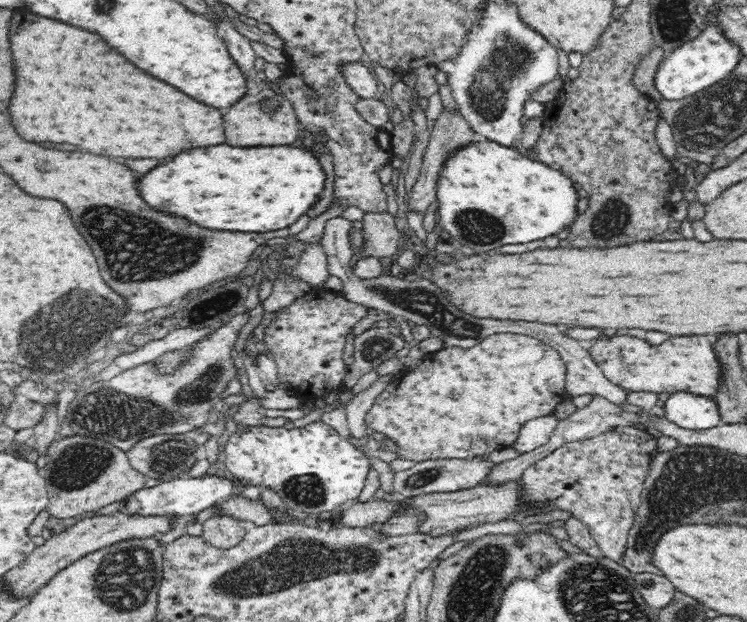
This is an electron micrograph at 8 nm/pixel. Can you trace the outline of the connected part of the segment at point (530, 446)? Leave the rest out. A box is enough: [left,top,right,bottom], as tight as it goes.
[512,414,558,454]

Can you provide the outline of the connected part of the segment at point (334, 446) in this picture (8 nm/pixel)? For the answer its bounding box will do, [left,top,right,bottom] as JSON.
[222,420,370,515]

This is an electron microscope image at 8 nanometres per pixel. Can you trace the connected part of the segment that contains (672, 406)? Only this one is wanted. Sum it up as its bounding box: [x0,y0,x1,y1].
[664,392,720,429]

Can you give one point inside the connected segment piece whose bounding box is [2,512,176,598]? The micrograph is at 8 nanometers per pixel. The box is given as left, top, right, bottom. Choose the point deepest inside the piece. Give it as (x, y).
(89, 534)

